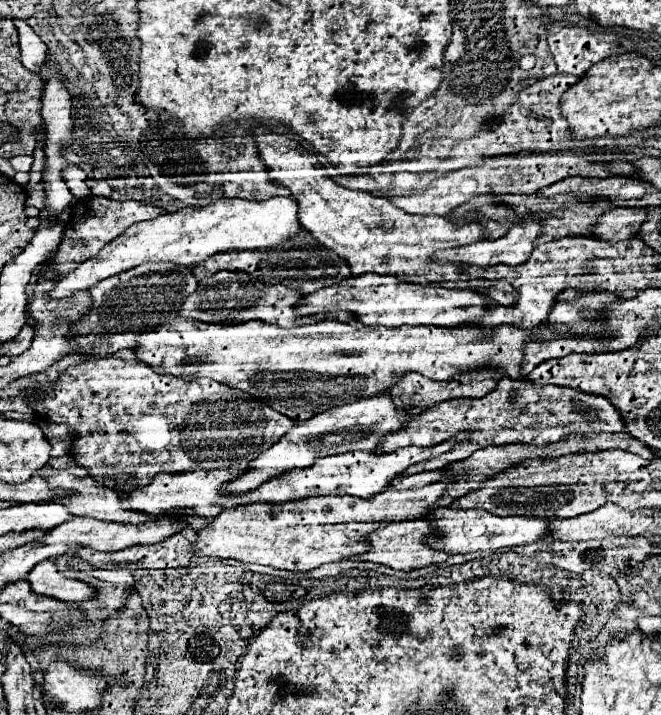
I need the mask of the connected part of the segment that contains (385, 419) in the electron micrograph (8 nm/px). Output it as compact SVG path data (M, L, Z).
M377 395L349 405L331 407L323 413L313 415L303 425L293 425L273 447L261 451L253 461L249 461L239 477L225 483L221 495L245 495L265 481L271 481L291 469L307 467L307 463L313 463L313 459L319 457L339 455L347 451L373 451L381 437L397 431L401 425L405 425L405 421L409 421L409 417L413 415L407 409L397 409L397 405L389 401L389 395Z

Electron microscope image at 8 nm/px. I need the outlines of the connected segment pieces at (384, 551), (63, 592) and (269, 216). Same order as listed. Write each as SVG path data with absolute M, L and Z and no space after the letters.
M421 519L415 521L405 521L405 523L391 523L387 527L381 527L377 531L373 531L367 537L369 549L361 555L353 555L349 557L351 561L371 561L371 563L379 563L379 565L387 565L391 569L399 569L399 571L411 571L417 567L427 567L433 563L443 563L449 555L441 553L441 551L433 551L429 549L425 543L427 533L421 533Z
M49 559L37 563L29 571L27 581L33 593L45 595L45 597L57 597L61 601L89 601L95 595L95 589L85 585L83 581L63 577L57 571L55 561L49 561Z
M273 197L267 201L245 199L217 199L207 207L185 207L175 213L163 213L155 219L131 225L123 235L109 241L95 257L83 261L73 273L57 281L49 291L51 299L65 299L77 291L89 289L95 283L129 271L147 261L173 261L179 265L197 265L207 257L229 249L269 249L299 231L297 207L291 197Z

